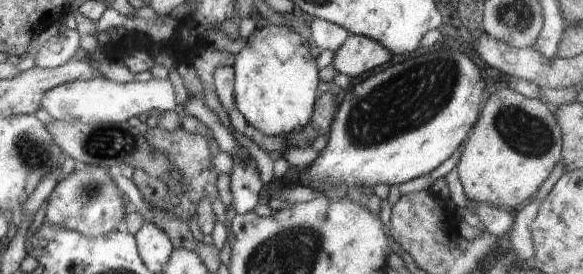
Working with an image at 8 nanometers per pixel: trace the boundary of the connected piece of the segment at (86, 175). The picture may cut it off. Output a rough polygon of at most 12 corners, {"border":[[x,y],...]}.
{"border":[[106,168],[74,170],[45,219],[88,238],[116,232],[128,197]]}

